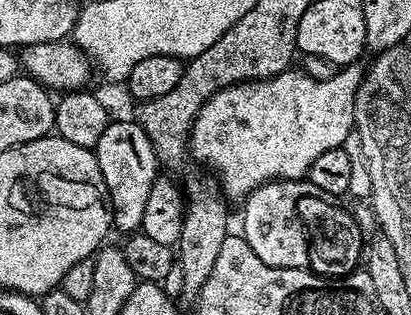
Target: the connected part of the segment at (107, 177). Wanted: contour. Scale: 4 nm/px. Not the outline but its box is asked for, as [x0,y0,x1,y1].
[92,120,160,231]

